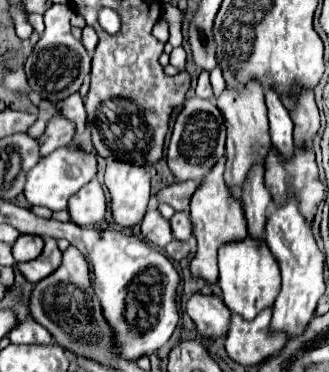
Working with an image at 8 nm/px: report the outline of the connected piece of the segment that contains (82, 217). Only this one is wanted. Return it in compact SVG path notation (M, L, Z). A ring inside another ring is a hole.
M97 180L85 184L71 200L69 200L69 214L77 226L91 226L103 220L107 210L107 200L103 186Z

